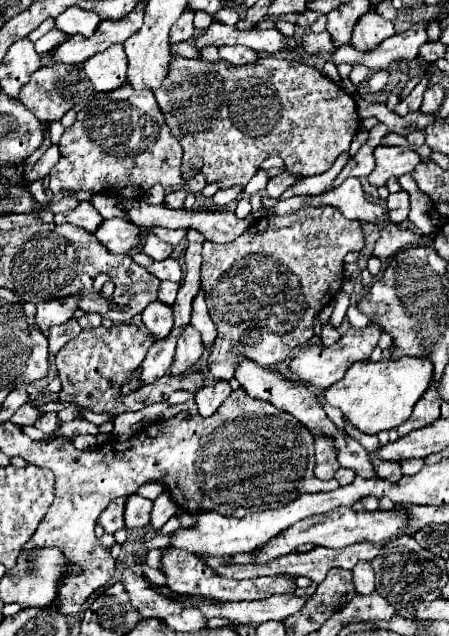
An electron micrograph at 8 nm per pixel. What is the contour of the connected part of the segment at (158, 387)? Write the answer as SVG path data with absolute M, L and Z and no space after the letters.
M130 323L114 325L110 329L96 327L96 329L82 331L78 337L68 341L56 353L58 377L64 385L60 391L60 401L84 405L86 409L92 409L94 413L120 415L126 411L138 411L150 403L162 403L176 389L188 389L196 393L202 387L202 379L204 379L202 371L194 371L194 373L178 375L178 377L162 377L160 381L152 385L144 385L132 395L126 395L124 399L120 399L120 385L124 383L126 377L130 377L138 369L138 365L144 361L154 341L156 339L152 335L142 333L136 325L130 325Z

